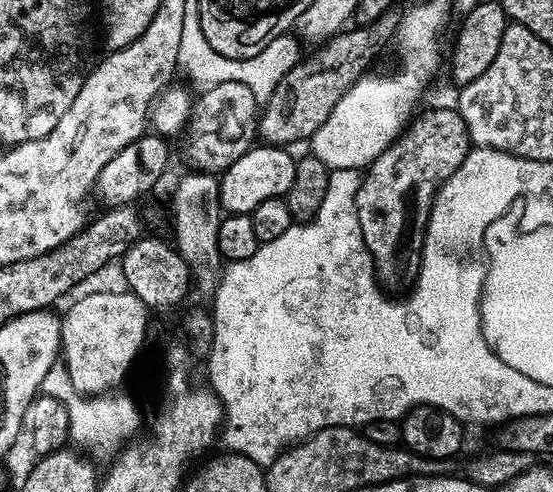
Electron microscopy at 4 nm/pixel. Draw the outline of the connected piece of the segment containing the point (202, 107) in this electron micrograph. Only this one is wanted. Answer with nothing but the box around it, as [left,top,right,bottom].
[183,82,258,175]

